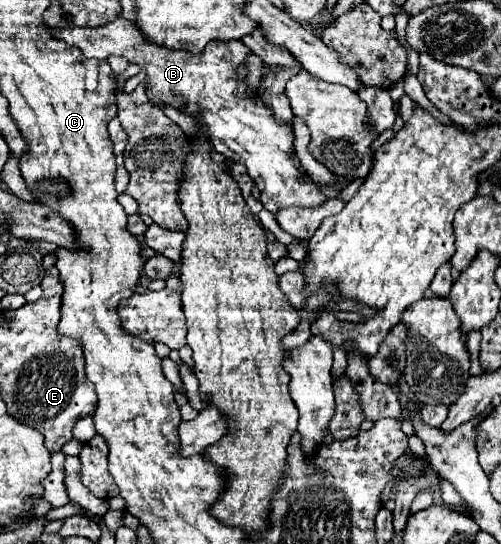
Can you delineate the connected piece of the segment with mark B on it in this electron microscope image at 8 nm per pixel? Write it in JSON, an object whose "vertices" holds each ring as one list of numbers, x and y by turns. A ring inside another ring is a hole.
{"vertices":[[117,17,115,21,97,27,97,29,65,29,63,39,69,45,77,45,85,57,95,57,95,59,107,59,109,55,121,55,129,63,139,65,143,71,147,71,147,95,155,105,173,105,175,109,185,109,189,115,199,115,203,123,209,127,209,141,213,143,215,151,221,153,225,159,243,163,247,167,247,173,253,177,255,185,261,191,261,203,267,211,273,215,277,209,287,209,287,207,319,207,327,201,325,193,321,193,321,187,317,183,311,183,311,177,297,165,291,157,295,155,295,133,291,125,285,125,283,121,277,121,271,113,271,109,261,101,259,93,263,91,261,87,255,91,255,97,251,99,247,95,247,85,245,85,245,75,237,73,239,65,247,63,247,55,251,53,247,45,241,41,229,41,229,43,209,43,203,53,195,55,191,51,183,49,165,49,163,45,153,45,153,41,145,41,141,37,141,31,133,25,133,21,127,21,123,17]]}

